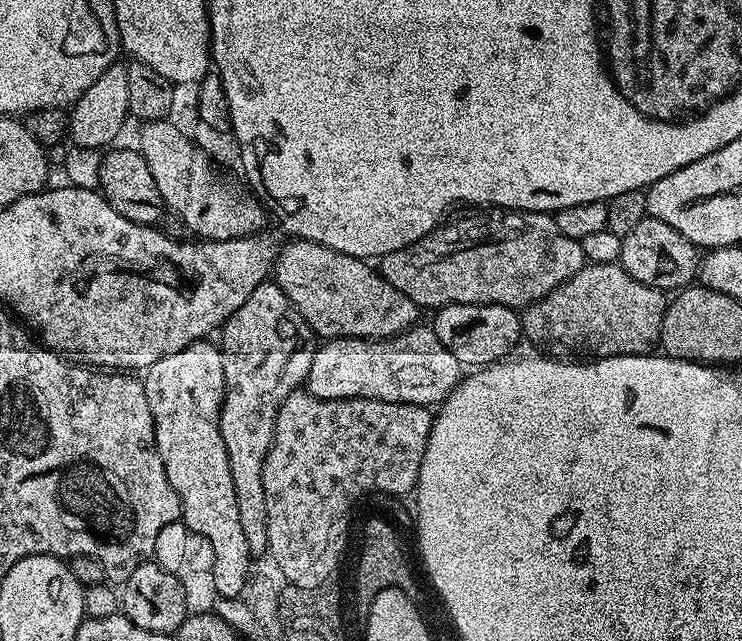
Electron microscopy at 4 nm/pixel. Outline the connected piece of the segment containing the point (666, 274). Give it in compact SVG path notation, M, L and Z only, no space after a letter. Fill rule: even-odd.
M646 215L634 230L622 237L619 265L638 282L661 290L679 290L689 287L697 279L702 256L695 244L691 244L674 226L658 222L658 218Z

